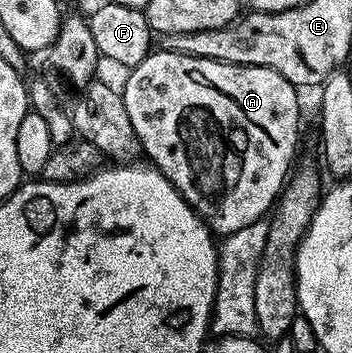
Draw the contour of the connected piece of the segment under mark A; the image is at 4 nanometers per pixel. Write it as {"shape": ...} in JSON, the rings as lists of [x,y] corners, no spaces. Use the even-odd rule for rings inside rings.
{"shape":[[[151,51],[143,59],[143,63],[132,66],[128,70],[129,78],[125,81],[123,96],[127,115],[131,118],[131,127],[137,136],[137,144],[140,152],[146,153],[148,160],[160,173],[183,195],[201,220],[209,226],[210,230],[217,235],[226,235],[248,227],[251,223],[262,220],[270,212],[274,203],[278,200],[287,178],[290,176],[289,164],[297,153],[297,120],[301,117],[301,101],[297,98],[298,86],[291,84],[279,71],[271,71],[267,67],[255,67],[254,65],[232,65],[215,59],[199,59],[182,53],[166,53],[164,51]]]}

